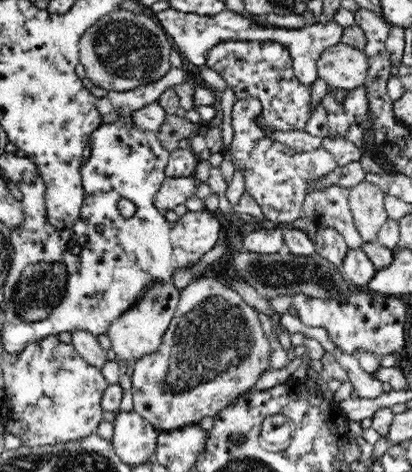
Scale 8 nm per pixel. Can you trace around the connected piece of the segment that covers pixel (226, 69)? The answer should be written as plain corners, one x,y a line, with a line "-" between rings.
223,41
215,45
206,64
226,79
237,100
257,97
263,106
265,135
271,130
303,130
311,112
311,88
299,82
291,70
289,50
278,42

